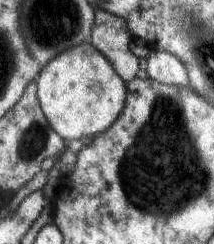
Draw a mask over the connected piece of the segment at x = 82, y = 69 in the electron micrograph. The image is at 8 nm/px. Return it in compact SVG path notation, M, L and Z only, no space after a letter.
M91 42L58 54L40 69L35 81L41 110L53 130L65 141L65 151L73 139L89 141L105 132L123 110L127 96L126 82Z

